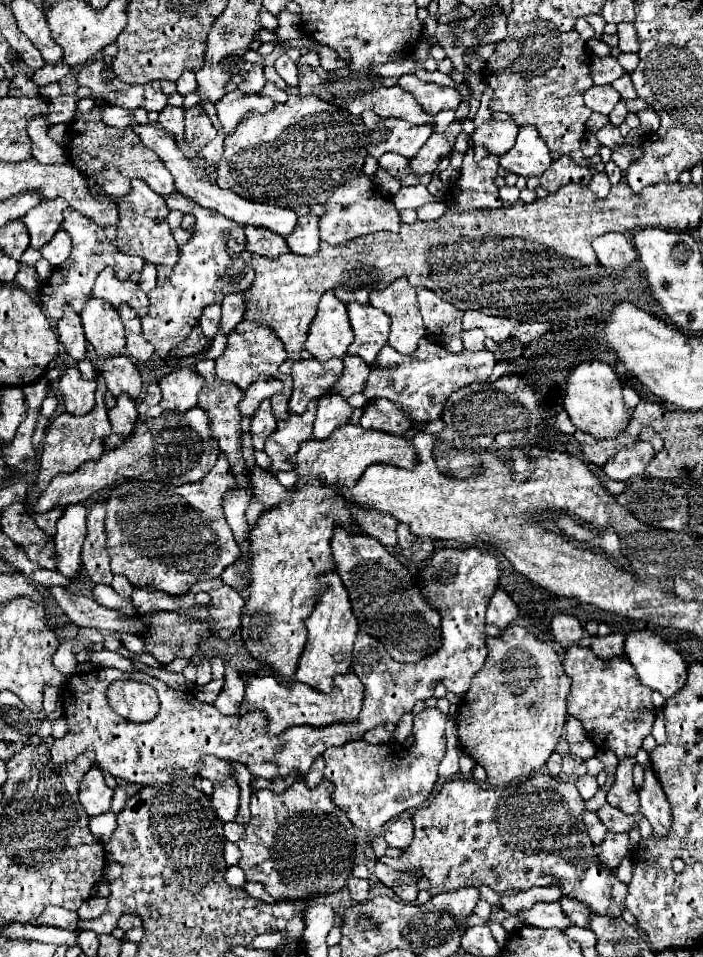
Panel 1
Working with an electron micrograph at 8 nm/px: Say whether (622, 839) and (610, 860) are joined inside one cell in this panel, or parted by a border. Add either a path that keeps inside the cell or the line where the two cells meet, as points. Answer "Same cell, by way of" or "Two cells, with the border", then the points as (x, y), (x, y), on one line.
Same cell, by way of (611, 848)

